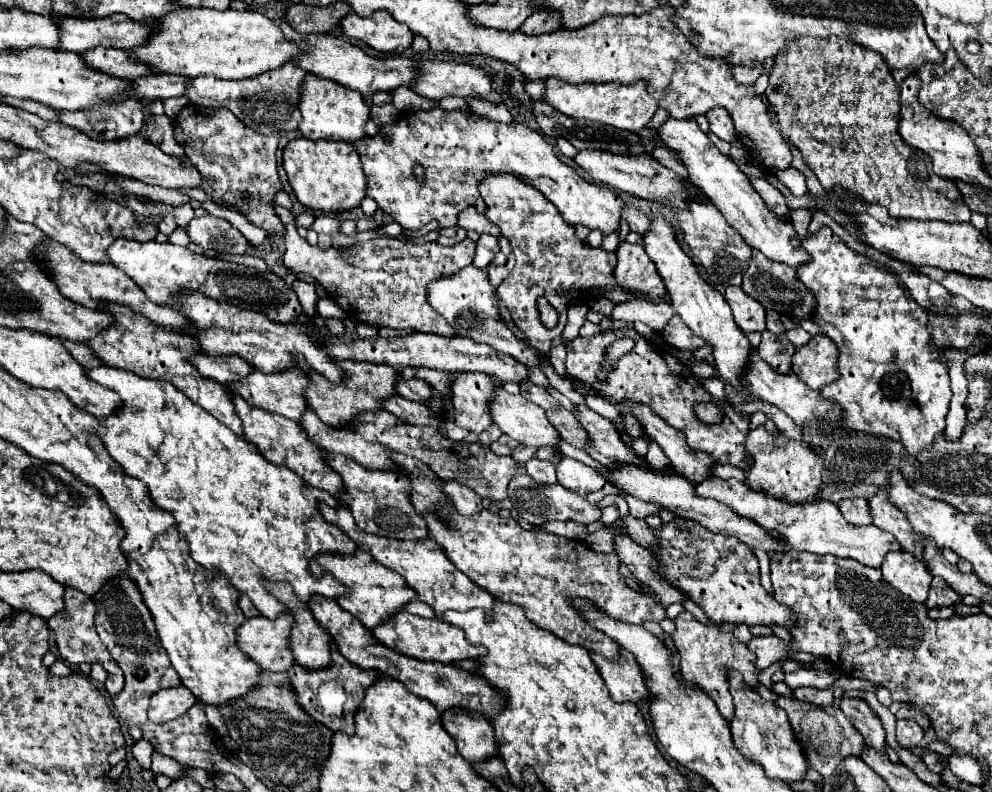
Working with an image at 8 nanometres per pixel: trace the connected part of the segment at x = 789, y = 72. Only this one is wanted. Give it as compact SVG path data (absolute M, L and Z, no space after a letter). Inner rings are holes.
M798 35L798 39L790 39L790 43L786 43L786 51L780 51L774 63L778 63L778 71L770 71L770 75L778 75L778 79L770 79L764 95L776 111L782 135L800 149L804 161L816 173L826 191L832 187L842 187L868 203L886 207L892 217L940 219L952 223L970 221L970 209L964 205L954 181L934 175L930 157L904 143L898 135L900 91L878 53L858 47L858 43L850 43L850 39L818 39ZM830 129L844 133L844 143L828 145L826 131Z

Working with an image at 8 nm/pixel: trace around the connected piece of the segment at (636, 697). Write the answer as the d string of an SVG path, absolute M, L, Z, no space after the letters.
M622 649L620 657L616 661L610 661L594 651L590 655L614 701L640 703L640 701L648 699L648 687L646 687L644 675L632 653Z

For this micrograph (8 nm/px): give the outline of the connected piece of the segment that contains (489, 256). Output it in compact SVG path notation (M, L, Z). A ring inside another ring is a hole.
M480 235L480 239L476 241L476 255L474 255L474 263L472 265L476 265L478 269L486 269L492 263L492 259L494 259L494 255L498 251L500 251L500 247L498 247L496 237Z

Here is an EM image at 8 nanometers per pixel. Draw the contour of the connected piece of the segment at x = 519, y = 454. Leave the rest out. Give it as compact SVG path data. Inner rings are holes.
M518 445L516 449L514 449L514 459L518 461L518 463L526 463L528 459L532 459L534 455L536 455L536 451L538 451L538 447L522 447L522 445Z

